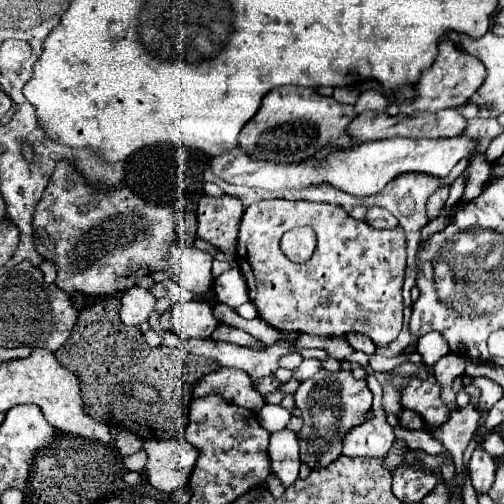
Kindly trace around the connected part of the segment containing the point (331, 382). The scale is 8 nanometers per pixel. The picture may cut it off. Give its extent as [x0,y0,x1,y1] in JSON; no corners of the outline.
[296,370,372,468]

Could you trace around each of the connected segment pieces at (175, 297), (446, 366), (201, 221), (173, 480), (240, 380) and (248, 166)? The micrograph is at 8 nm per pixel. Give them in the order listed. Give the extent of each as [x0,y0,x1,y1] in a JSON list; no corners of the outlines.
[[162,280,192,304],[434,354,464,386],[198,194,242,254],[144,438,198,492],[190,368,264,412],[212,136,476,196]]

